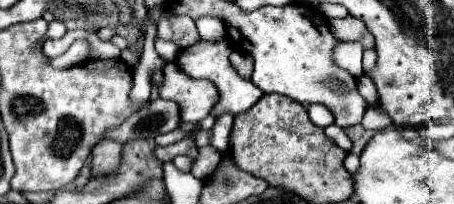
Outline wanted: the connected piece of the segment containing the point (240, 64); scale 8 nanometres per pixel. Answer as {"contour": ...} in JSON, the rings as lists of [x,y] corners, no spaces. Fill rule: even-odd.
{"contour":[[[233,51],[229,59],[242,78],[247,80],[253,73],[253,59],[250,55]]]}

